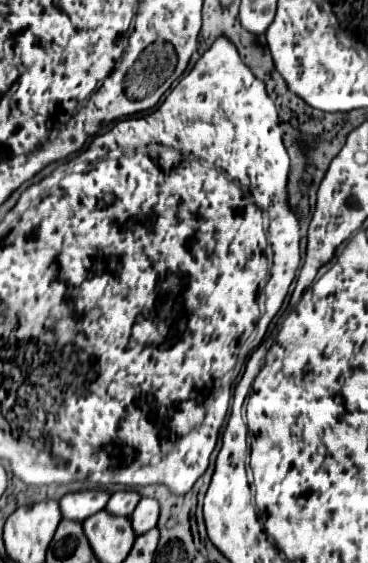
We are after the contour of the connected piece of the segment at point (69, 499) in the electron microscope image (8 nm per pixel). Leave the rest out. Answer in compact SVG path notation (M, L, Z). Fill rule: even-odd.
M81 490L81 492L65 494L59 500L59 508L61 508L63 518L83 522L89 516L103 510L107 500L109 500L109 494L103 490Z

